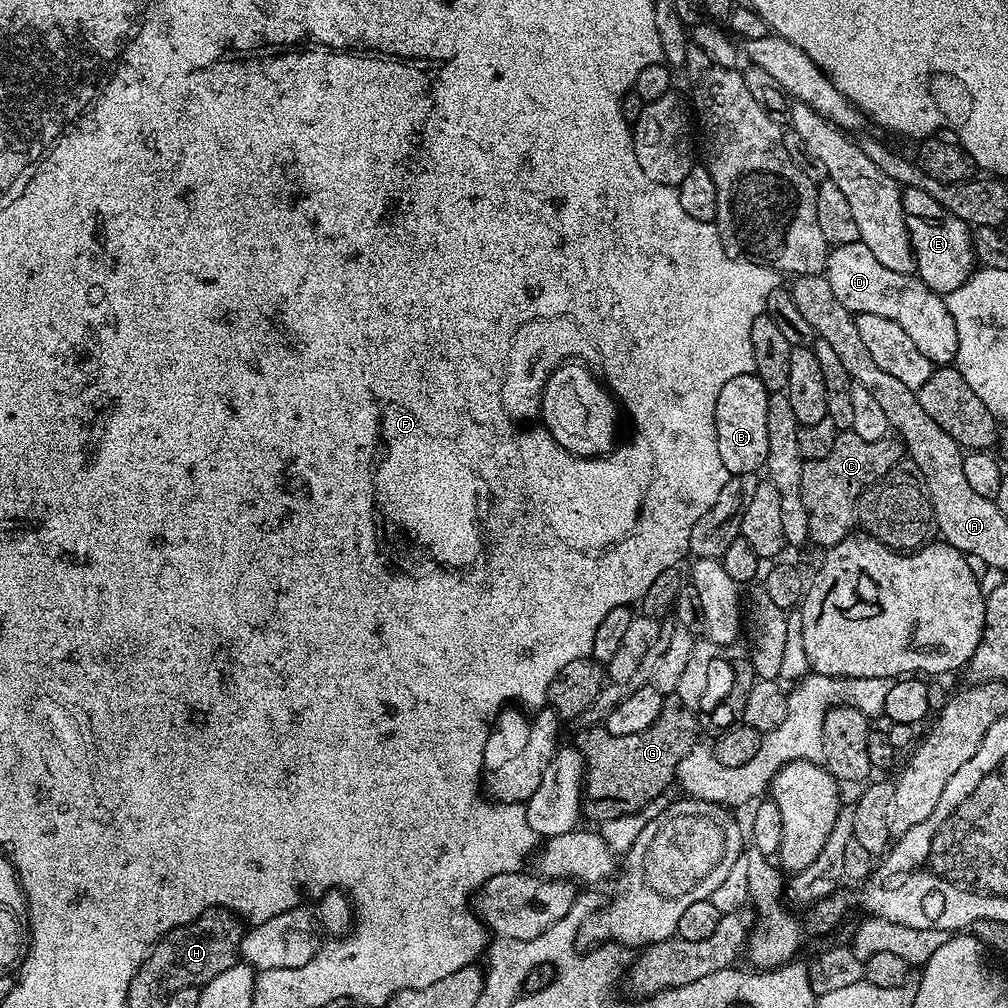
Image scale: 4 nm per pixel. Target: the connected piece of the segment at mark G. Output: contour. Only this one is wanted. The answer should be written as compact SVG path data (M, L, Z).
M668 694L664 697L662 714L654 718L654 726L649 726L639 734L610 734L607 727L588 726L585 732L580 732L574 740L575 747L579 748L584 755L584 776L673 776L679 763L682 762L693 747L698 744L696 738L697 713L692 712L680 701L675 694Z

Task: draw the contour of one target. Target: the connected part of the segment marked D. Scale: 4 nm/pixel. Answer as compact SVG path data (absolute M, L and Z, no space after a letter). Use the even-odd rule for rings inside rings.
M859 240L849 244L835 245L828 253L828 265L823 275L828 277L834 298L846 306L850 313L878 314L898 322L906 335L918 346L918 351L926 354L934 366L952 366L956 363L958 332L954 330L954 320L950 318L947 299L941 293L930 290L915 274L898 274L898 270L886 270L878 258L874 258L870 246Z

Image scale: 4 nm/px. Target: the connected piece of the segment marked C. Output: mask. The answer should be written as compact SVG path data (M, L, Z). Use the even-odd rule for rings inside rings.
M850 430L837 435L834 450L821 460L809 460L802 470L802 506L806 506L808 540L827 550L853 535L857 527L856 503L871 484L889 475L896 464L896 448L891 439L866 442ZM853 527L853 528L852 528Z

